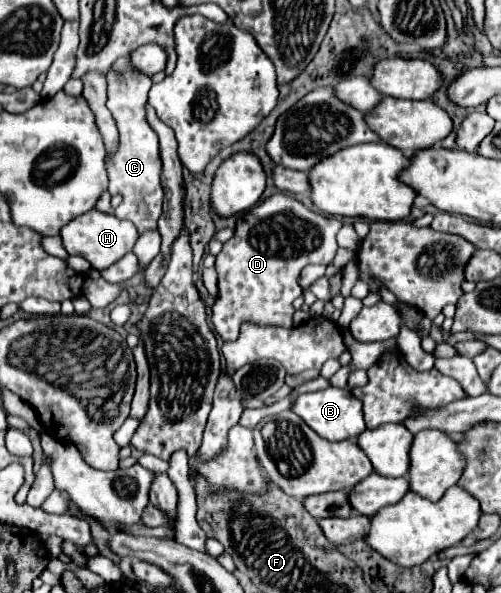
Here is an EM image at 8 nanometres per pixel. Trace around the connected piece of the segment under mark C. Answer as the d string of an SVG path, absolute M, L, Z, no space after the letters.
M123 56L113 62L109 72L105 74L109 84L109 100L107 108L111 110L119 138L121 148L113 158L107 158L107 172L109 172L109 193L114 196L121 194L123 202L119 208L115 208L115 216L121 220L131 220L139 232L157 228L157 218L161 216L161 160L159 160L159 140L153 128L145 120L145 104L147 104L147 92L151 88L151 78L139 72L131 62L131 56Z

